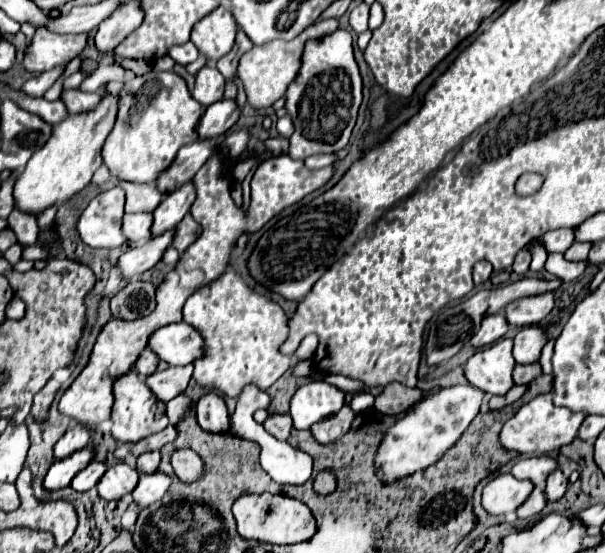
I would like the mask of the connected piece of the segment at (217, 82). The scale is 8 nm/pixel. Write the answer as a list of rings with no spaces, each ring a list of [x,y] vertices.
[[[204,66],[200,74],[196,74],[196,86],[194,86],[194,100],[202,106],[210,106],[218,100],[222,100],[224,94],[224,78],[214,66]]]

